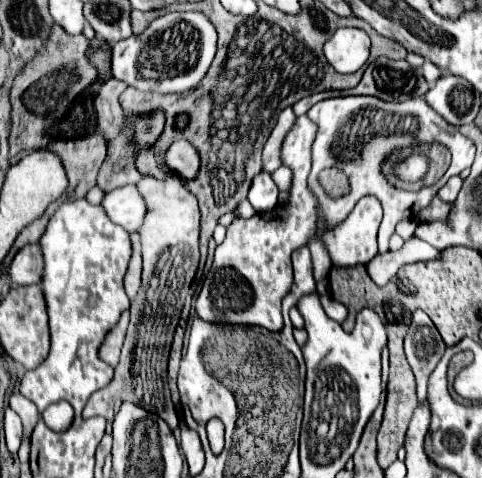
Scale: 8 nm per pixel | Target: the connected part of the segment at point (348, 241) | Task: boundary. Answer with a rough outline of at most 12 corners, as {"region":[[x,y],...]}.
{"region":[[365,196],[323,234],[333,266],[377,256],[381,204]]}

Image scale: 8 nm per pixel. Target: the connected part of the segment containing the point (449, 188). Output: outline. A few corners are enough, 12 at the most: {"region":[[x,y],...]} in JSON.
{"region":[[453,176],[443,188],[439,196],[453,202],[461,188],[463,178]]}

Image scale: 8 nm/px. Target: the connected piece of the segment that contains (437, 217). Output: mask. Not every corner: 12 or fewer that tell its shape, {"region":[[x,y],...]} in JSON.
{"region":[[433,196],[429,206],[419,210],[421,222],[447,222],[451,204]]}

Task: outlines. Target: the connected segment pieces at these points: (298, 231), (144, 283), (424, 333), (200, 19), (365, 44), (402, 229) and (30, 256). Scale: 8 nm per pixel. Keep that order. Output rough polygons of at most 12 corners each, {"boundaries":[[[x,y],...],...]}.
{"boundaries":[[[317,124],[283,144],[287,204],[237,218],[197,296],[209,322],[281,330],[291,252],[317,230]],[[145,178],[141,290],[121,362],[83,418],[119,398],[177,428],[167,358],[199,266],[201,210]],[[415,310],[405,356],[419,402],[445,348],[431,318]],[[171,12],[113,46],[113,78],[185,92],[205,76],[217,32]],[[344,27],[325,42],[327,62],[357,72],[370,56],[370,38]],[[405,219],[398,223],[398,234],[408,240],[418,222]],[[25,244],[15,254],[9,276],[29,286],[43,280],[41,244]]]}

